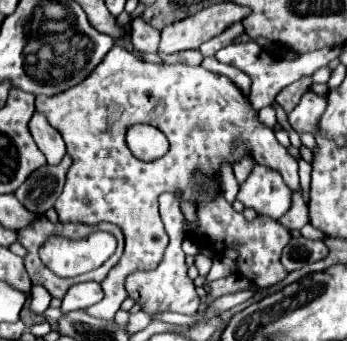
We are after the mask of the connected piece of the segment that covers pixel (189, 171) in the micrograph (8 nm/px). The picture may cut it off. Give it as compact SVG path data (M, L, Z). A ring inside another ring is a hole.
M114 46L102 64L94 68L94 72L82 80L78 86L60 92L56 96L38 96L36 98L36 110L42 112L48 122L62 134L66 142L66 152L72 158L72 166L66 176L66 186L60 198L54 204L54 210L58 212L60 222L84 222L84 224L98 224L98 222L110 222L120 226L120 230L126 236L126 248L120 258L120 262L108 272L108 276L102 280L104 288L104 300L90 306L86 312L100 320L112 320L114 314L120 310L120 304L126 300L126 276L138 270L154 270L164 256L164 250L168 246L168 236L164 232L160 214L158 214L158 196L164 192L180 194L184 200L192 202L194 206L204 204L212 200L218 190L222 188L220 170L224 164L234 166L242 156L252 156L256 164L266 164L282 174L286 184L290 184L292 190L300 190L298 182L298 162L288 154L288 150L276 140L274 130L264 126L258 120L256 110L252 108L248 96L236 88L234 82L230 82L226 76L214 74L210 70L204 70L202 66L186 66L186 64L174 64L174 66L158 66L150 62L138 60L132 52L126 52L120 46ZM132 124L152 124L158 128L170 142L168 154L162 158L156 158L152 162L142 162L134 158L130 148L126 146L126 132Z

